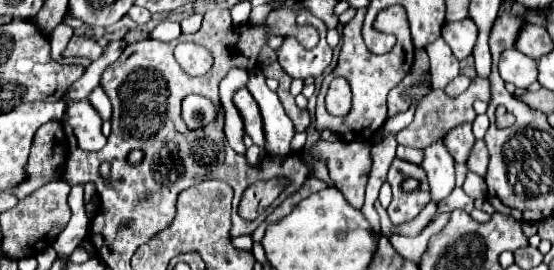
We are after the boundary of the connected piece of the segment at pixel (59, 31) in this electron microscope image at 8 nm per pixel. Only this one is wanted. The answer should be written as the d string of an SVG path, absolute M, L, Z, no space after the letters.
M60 23L52 34L50 35L50 47L51 47L51 57L60 64L71 64L80 63L80 65L88 65L91 61L83 57L66 57L63 56L63 52L66 48L66 43L70 41L70 27Z

